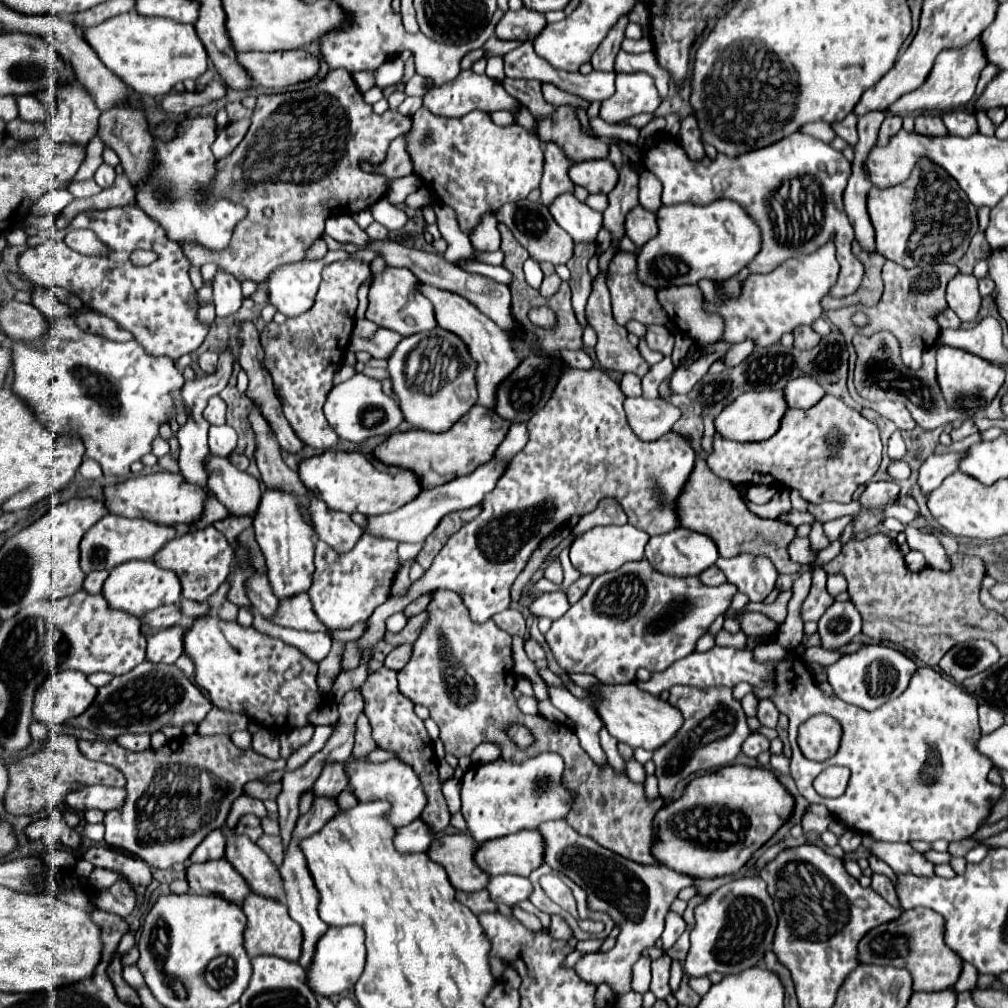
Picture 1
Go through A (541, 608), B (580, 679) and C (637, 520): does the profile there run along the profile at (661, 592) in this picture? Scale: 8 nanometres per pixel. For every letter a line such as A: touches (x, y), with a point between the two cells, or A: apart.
A: touches (562, 614)
B: touches (587, 673)
C: apart

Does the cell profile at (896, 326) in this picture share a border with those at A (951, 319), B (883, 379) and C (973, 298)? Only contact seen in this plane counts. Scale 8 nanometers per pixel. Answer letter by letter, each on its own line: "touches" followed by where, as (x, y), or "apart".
A: touches (936, 320)
B: touches (899, 346)
C: touches (946, 288)

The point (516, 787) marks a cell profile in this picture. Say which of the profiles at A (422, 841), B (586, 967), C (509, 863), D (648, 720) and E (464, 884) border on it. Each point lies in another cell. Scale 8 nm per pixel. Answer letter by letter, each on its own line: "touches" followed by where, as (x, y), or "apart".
A: apart
B: touches (550, 820)
C: touches (508, 834)
D: apart
E: touches (473, 838)

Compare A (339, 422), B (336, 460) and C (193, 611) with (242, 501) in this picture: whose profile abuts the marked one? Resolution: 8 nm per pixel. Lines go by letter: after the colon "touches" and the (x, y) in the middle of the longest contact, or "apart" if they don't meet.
A: apart
B: apart
C: apart

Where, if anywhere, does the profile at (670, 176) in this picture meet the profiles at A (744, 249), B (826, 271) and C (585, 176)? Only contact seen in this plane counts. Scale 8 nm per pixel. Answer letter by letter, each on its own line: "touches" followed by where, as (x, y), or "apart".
A: touches (743, 208)
B: touches (785, 261)
C: apart

